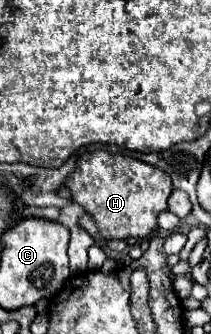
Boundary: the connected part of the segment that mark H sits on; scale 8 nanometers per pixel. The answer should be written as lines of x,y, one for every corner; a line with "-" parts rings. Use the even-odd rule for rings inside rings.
96,150
78,158
76,170
66,180
66,188
72,192
72,200
94,218
102,240
126,240
128,236
146,238
156,230
158,214
168,210
166,200
172,192
172,182
164,170
142,160

